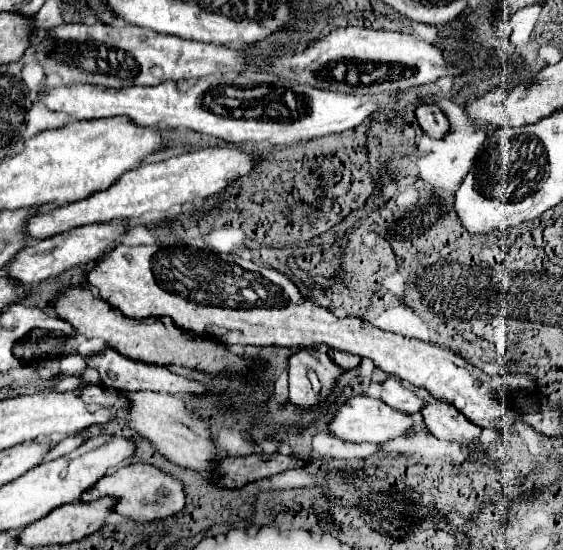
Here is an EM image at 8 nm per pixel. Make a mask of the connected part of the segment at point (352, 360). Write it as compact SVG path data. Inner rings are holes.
M328 350L328 356L342 368L342 370L352 370L360 366L360 358L354 354L342 354L338 350Z

